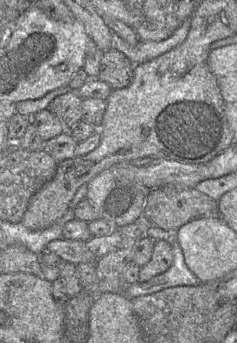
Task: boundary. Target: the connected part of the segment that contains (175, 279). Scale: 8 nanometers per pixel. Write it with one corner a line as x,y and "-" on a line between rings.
174,235
171,239
173,249
172,266
146,282
137,282
126,288
124,294
129,298
144,296
176,286
196,286
201,282
187,267
181,247

